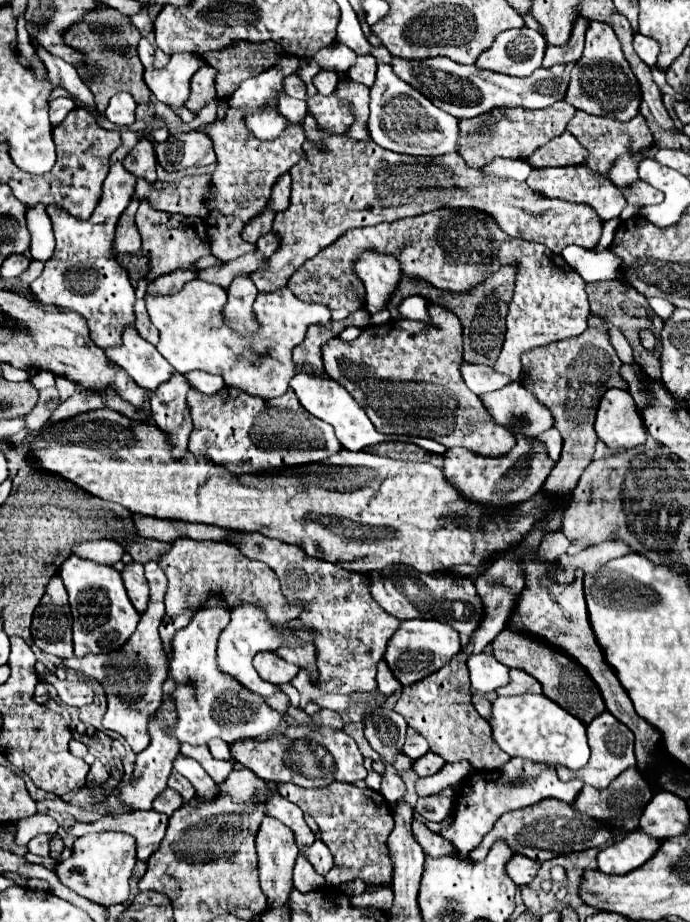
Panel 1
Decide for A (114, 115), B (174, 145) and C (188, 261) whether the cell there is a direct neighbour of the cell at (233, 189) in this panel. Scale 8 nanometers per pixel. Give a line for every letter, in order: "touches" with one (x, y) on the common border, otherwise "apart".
A: apart
B: touches (212, 146)
C: touches (209, 234)

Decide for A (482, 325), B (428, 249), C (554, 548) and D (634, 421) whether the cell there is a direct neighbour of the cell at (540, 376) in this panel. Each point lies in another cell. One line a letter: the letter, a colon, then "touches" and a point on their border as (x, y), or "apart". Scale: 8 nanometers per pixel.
A: apart
B: touches (544, 345)
C: touches (541, 539)
D: touches (598, 405)

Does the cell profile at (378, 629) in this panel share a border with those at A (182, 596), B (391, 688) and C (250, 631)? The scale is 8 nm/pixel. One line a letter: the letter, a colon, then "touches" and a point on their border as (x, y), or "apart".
A: touches (275, 575)
B: touches (376, 673)
C: touches (308, 628)

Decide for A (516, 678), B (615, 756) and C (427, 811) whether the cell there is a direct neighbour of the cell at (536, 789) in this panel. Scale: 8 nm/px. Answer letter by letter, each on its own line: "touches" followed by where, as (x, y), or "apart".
A: apart
B: touches (569, 780)
C: touches (454, 807)

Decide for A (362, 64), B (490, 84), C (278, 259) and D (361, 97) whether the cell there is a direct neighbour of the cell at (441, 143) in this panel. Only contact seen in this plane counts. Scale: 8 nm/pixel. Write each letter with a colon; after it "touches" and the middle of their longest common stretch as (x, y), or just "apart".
A: touches (375, 73)
B: touches (422, 93)
C: touches (409, 154)
D: touches (368, 114)

